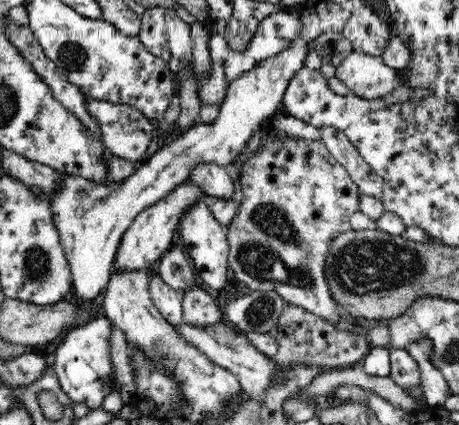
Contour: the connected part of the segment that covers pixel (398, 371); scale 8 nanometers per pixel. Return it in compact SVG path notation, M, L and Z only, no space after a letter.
M393 348L390 351L390 374L388 375L401 389L411 391L417 385L420 385L421 372L419 364L415 362L413 356L405 349Z

